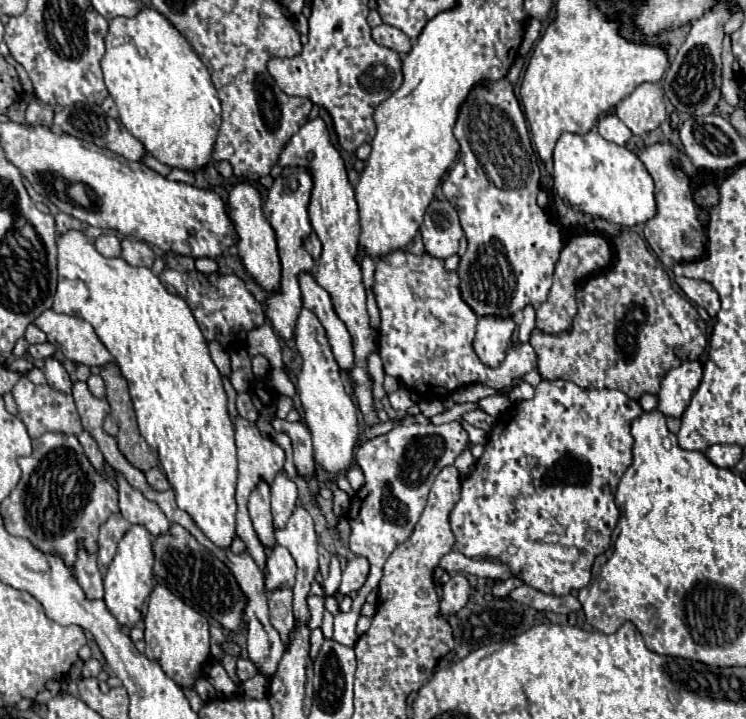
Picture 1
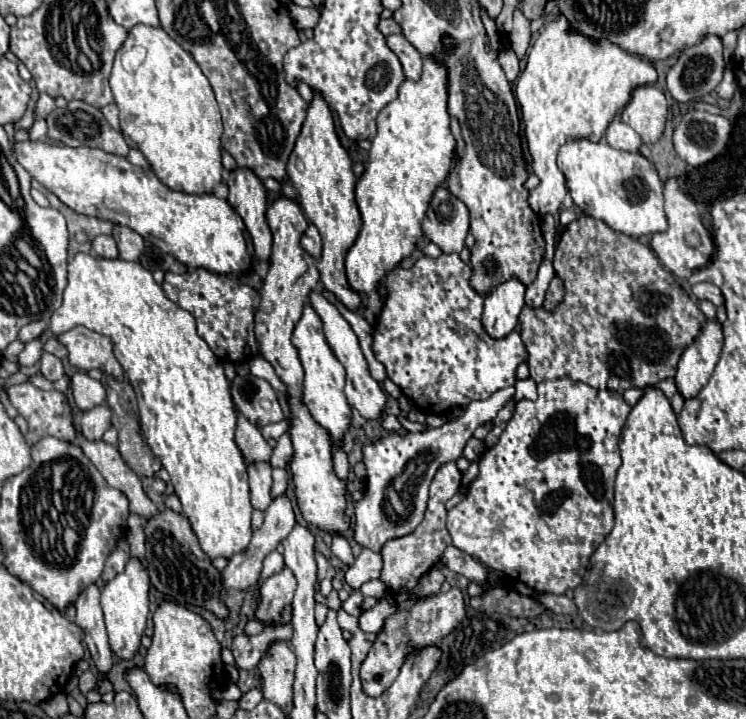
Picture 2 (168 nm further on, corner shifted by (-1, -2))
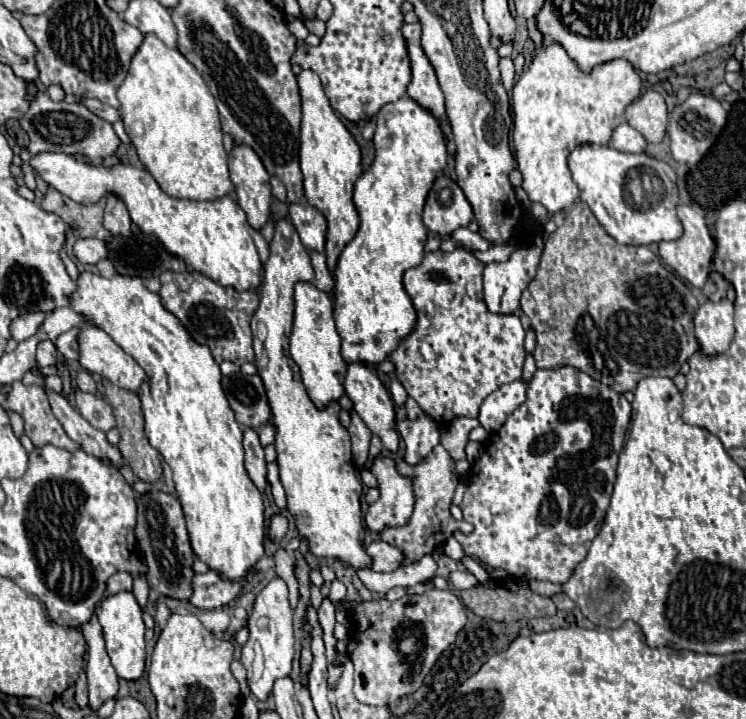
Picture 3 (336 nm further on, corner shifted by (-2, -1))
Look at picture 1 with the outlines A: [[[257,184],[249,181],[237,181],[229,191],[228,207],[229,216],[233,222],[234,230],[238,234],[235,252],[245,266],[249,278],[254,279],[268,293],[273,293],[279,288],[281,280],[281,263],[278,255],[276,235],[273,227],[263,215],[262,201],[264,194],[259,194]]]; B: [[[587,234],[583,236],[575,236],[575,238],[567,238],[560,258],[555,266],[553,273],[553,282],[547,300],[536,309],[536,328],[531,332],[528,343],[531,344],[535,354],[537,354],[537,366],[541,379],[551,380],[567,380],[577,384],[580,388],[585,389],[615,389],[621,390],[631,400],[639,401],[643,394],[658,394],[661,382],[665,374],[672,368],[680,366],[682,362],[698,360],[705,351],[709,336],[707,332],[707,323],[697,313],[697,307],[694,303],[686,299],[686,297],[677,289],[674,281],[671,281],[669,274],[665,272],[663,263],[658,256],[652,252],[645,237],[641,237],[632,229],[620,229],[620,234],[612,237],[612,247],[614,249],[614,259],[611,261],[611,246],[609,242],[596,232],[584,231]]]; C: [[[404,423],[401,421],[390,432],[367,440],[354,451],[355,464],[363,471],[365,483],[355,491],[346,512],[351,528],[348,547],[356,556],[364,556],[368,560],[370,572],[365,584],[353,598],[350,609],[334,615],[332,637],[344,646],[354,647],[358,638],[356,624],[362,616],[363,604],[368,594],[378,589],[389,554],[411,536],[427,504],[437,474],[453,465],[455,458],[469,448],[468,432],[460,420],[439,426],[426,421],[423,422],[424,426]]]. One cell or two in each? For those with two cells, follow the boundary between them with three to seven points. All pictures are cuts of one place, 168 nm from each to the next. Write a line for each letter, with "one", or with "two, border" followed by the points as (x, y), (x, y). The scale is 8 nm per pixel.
A: one
B: two, border (612, 262), (577, 285), (576, 312), (566, 330), (553, 334), (539, 330), (536, 326)
C: one

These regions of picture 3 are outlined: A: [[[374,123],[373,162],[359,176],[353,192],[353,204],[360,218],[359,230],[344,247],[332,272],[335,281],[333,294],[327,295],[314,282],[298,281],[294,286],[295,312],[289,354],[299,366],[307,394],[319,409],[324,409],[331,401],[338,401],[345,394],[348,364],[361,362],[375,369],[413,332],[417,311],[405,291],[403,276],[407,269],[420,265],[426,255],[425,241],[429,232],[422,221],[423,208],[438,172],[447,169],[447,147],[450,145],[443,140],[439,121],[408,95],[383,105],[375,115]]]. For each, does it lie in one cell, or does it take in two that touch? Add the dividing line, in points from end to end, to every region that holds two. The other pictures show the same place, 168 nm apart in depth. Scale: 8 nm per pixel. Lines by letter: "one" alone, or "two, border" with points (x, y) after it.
A: two, border (332, 296), (332, 318), (341, 340), (340, 355), (347, 364)

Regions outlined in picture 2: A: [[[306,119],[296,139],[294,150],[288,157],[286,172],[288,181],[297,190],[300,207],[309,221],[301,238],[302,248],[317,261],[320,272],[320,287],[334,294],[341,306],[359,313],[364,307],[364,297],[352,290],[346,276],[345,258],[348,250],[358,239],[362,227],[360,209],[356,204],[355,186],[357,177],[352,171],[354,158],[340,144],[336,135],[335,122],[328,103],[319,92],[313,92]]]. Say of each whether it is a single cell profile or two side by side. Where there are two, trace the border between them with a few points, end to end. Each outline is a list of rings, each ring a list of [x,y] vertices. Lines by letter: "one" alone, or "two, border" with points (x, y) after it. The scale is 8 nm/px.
A: two, border (309, 223), (315, 227), (321, 240), (322, 251), (318, 261)

